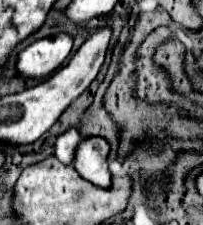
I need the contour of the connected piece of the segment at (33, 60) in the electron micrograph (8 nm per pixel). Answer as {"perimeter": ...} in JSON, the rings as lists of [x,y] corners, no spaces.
{"perimeter":[[[58,33],[54,37],[44,37],[32,45],[28,45],[16,63],[20,77],[46,77],[56,67],[62,65],[62,61],[72,51],[72,35]]]}

